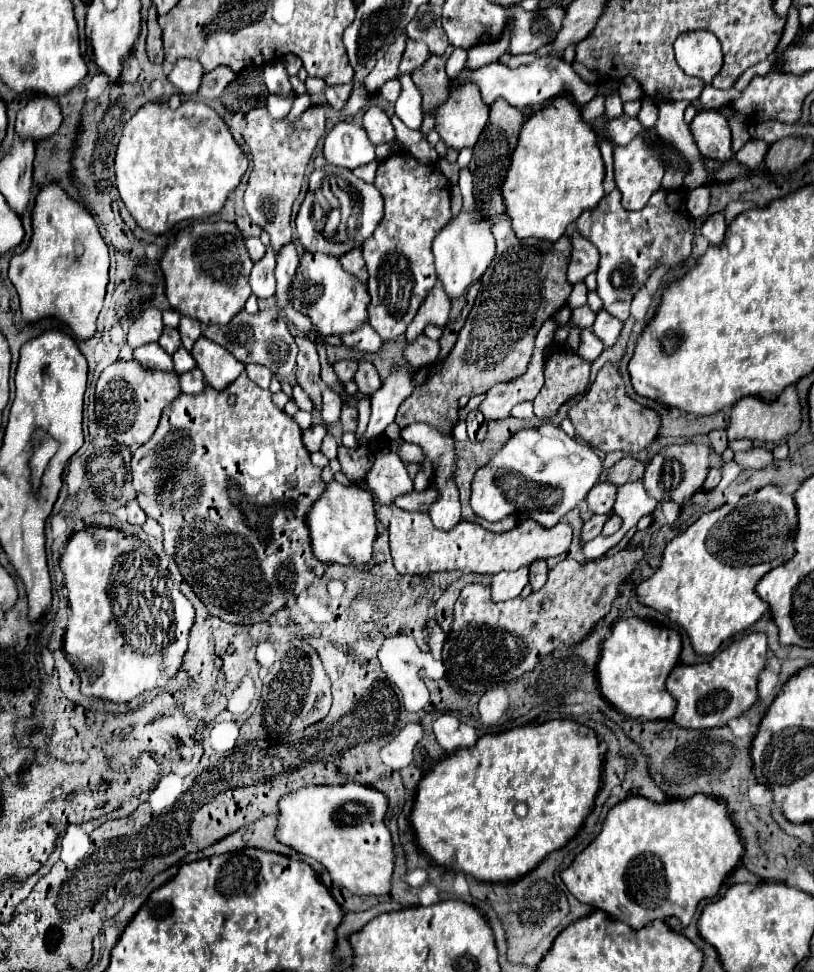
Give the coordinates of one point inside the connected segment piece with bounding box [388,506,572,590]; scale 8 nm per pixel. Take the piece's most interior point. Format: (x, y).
(417, 547)

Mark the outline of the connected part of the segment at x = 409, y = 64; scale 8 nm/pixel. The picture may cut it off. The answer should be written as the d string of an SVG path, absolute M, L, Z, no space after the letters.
M408 38L406 50L404 50L404 56L400 62L400 72L416 70L418 66L422 66L428 60L428 56L430 56L430 52L428 52L428 46L424 42L414 42Z

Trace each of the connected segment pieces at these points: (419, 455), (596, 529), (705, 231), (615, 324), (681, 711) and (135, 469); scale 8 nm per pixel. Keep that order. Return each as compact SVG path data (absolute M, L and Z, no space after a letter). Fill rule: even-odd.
M405 441L400 445L398 455L404 464L410 464L410 462L416 462L418 464L418 462L426 460L426 456L424 456L424 452L422 452L420 446Z
M594 514L582 528L582 540L590 542L592 538L596 538L602 532L604 520L608 520L608 518L610 518L610 514Z
M716 212L712 216L708 216L708 220L702 224L702 236L708 238L710 244L722 244L724 234L726 234L726 218L724 212Z
M600 310L596 314L596 322L592 326L592 330L596 332L596 336L604 342L604 346L612 346L622 330L622 322L618 318L614 318L612 314L606 314L604 310Z
M748 634L742 640L732 642L710 662L702 664L678 664L668 680L666 690L676 700L672 722L682 728L716 728L726 726L730 718L742 716L758 698L758 672L766 666L766 634Z
M242 372L238 376L238 380L234 384L230 384L226 390L218 392L212 386L206 386L204 392L200 394L180 394L162 414L160 426L154 432L154 436L140 446L134 456L132 456L132 478L134 478L134 488L138 492L138 502L142 506L142 510L154 518L162 530L164 530L164 550L166 554L170 554L184 580L190 584L190 580L246 580L252 572L258 572L260 580L264 578L264 582L270 584L270 580L276 578L276 584L290 584L290 594L298 596L304 592L304 588L308 588L316 578L320 578L326 570L326 564L322 564L320 560L316 560L316 556L312 554L310 548L310 536L308 536L308 528L306 528L306 512L310 510L312 502L316 502L316 498L324 492L324 482L320 478L320 468L316 468L310 462L310 454L302 444L302 430L300 426L294 422L294 418L290 418L284 410L280 410L274 402L272 402L272 392L260 388L258 384L254 384L246 372ZM234 394L236 402L230 406L228 404L228 396Z

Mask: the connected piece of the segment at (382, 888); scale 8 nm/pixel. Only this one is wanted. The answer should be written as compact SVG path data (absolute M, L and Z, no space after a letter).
M304 784L278 800L278 826L276 838L280 844L294 848L298 854L310 856L320 862L332 876L334 884L344 886L356 896L382 896L390 892L390 878L394 870L394 850L392 838L384 824L384 814L388 808L388 800L378 790L368 790L362 784Z

